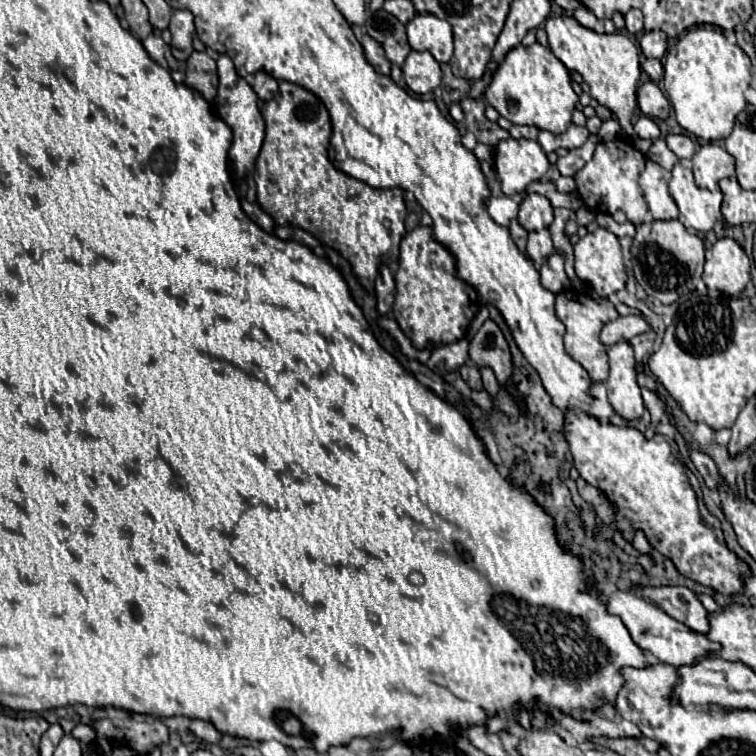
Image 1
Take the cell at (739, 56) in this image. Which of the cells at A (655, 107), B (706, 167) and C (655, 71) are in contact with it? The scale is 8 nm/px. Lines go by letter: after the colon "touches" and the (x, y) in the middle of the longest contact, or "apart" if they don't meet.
A: touches (666, 95)
B: touches (711, 141)
C: touches (664, 71)

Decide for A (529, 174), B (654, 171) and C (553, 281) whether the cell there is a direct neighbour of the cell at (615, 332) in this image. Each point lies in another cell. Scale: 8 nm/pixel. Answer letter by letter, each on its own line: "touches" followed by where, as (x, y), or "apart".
A: apart
B: apart
C: apart

